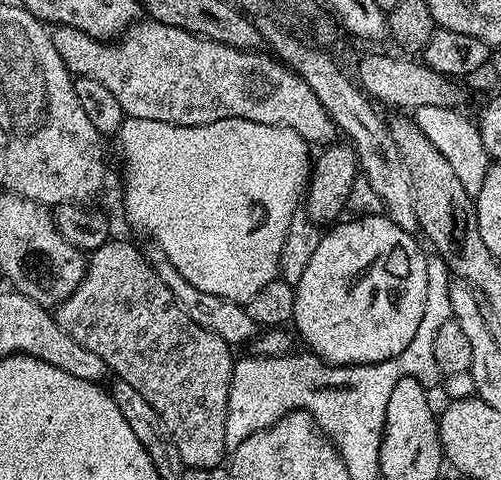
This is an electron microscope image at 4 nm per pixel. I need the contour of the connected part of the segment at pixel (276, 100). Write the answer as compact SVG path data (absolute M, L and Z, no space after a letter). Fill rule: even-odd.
M150 17L140 18L123 32L118 41L94 39L72 27L56 26L50 32L51 44L72 76L93 78L113 93L124 116L132 119L161 121L178 127L200 127L213 121L244 119L270 127L288 127L308 144L331 145L336 142L337 128L329 113L317 101L313 89L286 64L258 50L242 51L203 39L180 27L158 23Z

